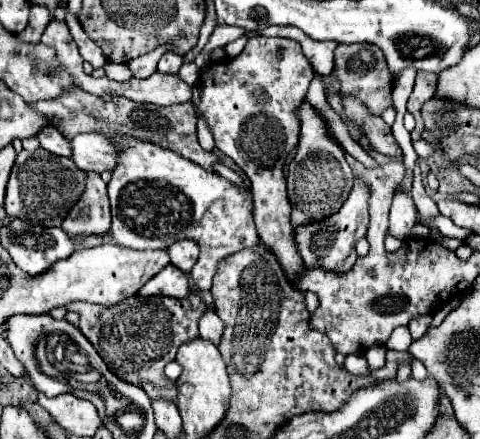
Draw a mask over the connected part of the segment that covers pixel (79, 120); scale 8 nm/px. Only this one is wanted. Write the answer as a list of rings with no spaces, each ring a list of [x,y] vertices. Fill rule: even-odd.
[[[80,88],[64,90],[58,98],[42,100],[32,104],[34,110],[40,114],[46,114],[46,118],[58,118],[54,122],[56,130],[62,130],[68,138],[74,138],[80,132],[122,132],[128,136],[136,136],[142,140],[150,140],[154,144],[160,144],[168,150],[178,152],[180,156],[194,160],[204,170],[214,170],[214,164],[218,164],[218,154],[208,152],[200,146],[196,136],[196,110],[192,102],[172,104],[172,106],[156,106],[156,104],[140,104],[134,100],[128,100],[124,96],[114,96],[110,100],[102,100],[98,96],[92,96],[88,92],[82,92]]]

